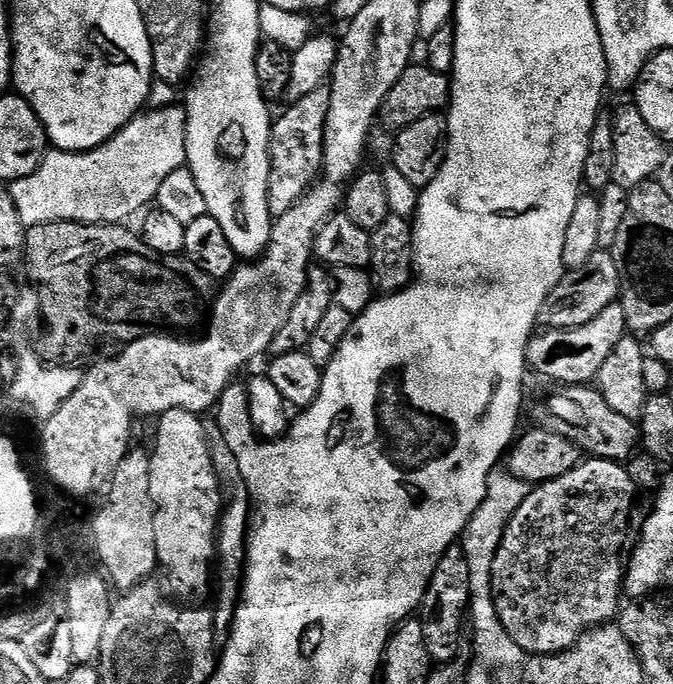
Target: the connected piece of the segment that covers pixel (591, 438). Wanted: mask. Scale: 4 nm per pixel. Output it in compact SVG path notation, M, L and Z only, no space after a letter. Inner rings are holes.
M569 384L556 389L557 392L548 400L549 414L554 419L561 420L565 424L563 427L579 437L585 445L588 443L596 451L593 453L597 457L617 462L627 461L627 456L638 448L642 440L637 421L626 418L626 414L618 414L618 410L614 410L614 406L610 406L606 398L602 398L599 387Z

